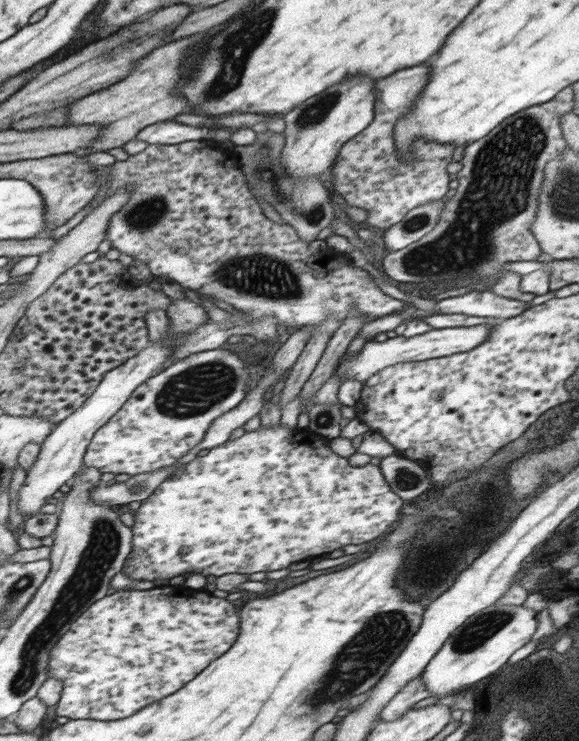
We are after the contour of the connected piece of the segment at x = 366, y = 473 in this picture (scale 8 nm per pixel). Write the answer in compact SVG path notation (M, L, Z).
M282 425L274 428L264 428L260 426L254 432L246 432L244 436L235 440L228 440L224 444L211 448L206 456L197 457L188 465L182 467L177 473L172 474L146 499L144 499L138 511L134 514L134 524L132 524L132 558L124 565L124 570L130 578L134 580L150 580L156 578L174 578L186 572L198 572L202 576L208 574L254 574L254 572L270 572L270 570L282 570L288 568L294 562L306 560L310 556L320 556L328 554L332 550L338 550L348 544L364 544L370 542L382 534L386 534L392 524L400 518L400 508L404 506L404 500L388 485L388 481L382 475L379 466L366 464L366 466L352 466L349 458L342 458L332 452L330 439L325 439L318 434L313 434L308 429L300 430L296 428L285 428Z

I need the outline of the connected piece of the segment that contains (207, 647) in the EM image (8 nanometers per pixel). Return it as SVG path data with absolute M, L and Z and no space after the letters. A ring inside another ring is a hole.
M184 584L152 590L120 590L104 596L88 607L68 632L52 647L47 678L62 680L57 716L72 720L120 720L135 715L152 702L158 702L202 674L207 666L222 656L238 636L236 606L224 598L214 598L202 590L190 590Z

